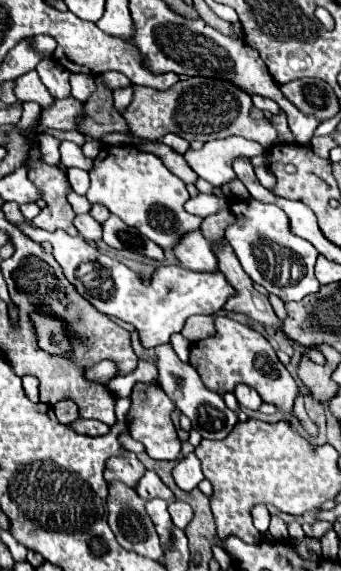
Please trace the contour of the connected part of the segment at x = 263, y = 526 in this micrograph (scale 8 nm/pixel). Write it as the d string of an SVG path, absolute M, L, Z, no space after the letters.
M256 505L252 509L252 519L254 519L254 527L260 533L268 533L268 523L270 523L270 513L266 509L266 505Z

